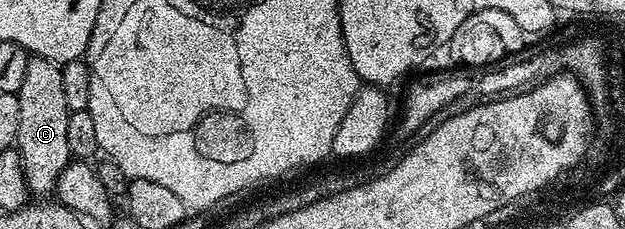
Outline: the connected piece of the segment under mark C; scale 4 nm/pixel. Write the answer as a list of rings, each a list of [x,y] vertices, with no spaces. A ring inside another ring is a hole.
[[[30,57],[28,69],[24,75],[24,85],[20,87],[17,96],[20,100],[20,132],[18,133],[16,149],[18,155],[22,157],[26,183],[31,195],[53,195],[58,188],[60,172],[64,172],[66,165],[72,161],[72,155],[68,148],[68,116],[71,110],[68,108],[67,102],[64,101],[64,80],[62,79],[61,65],[47,58]]]

